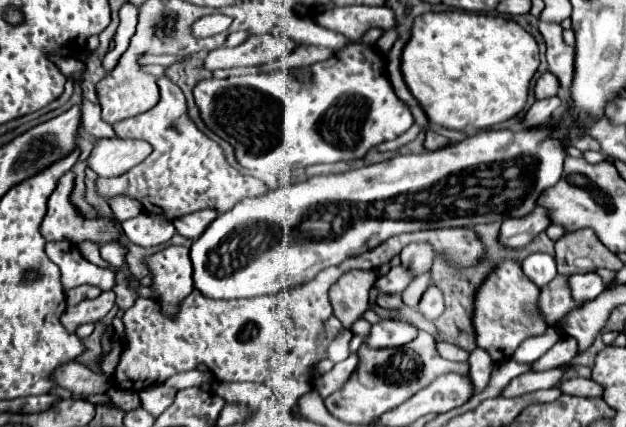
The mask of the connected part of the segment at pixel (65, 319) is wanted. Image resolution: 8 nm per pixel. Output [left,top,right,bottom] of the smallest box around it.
[60,291,114,333]

